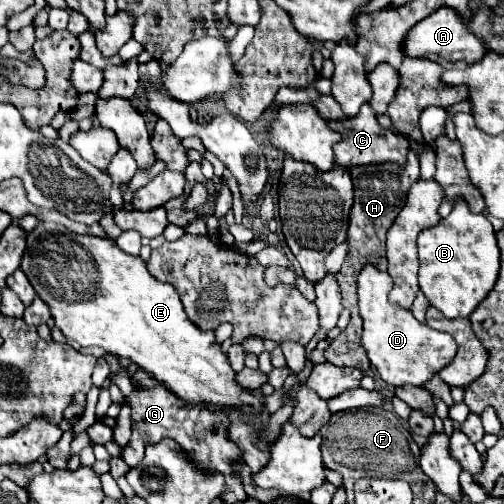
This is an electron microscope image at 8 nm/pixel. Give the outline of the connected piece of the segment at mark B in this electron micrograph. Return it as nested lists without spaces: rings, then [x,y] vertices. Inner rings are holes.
[[[456,199],[454,209],[446,219],[418,235],[418,257],[420,289],[448,319],[470,317],[470,313],[488,297],[500,273],[500,249],[494,227],[484,215],[474,215],[464,199]]]

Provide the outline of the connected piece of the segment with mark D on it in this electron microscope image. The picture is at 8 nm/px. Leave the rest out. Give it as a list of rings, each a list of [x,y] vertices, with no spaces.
[[[364,265],[362,273],[358,275],[358,305],[360,315],[364,319],[364,333],[362,333],[362,345],[368,353],[370,363],[378,369],[380,377],[398,387],[398,385],[424,385],[434,373],[438,373],[444,365],[448,365],[456,355],[456,341],[442,331],[434,331],[432,327],[420,323],[414,319],[414,315],[408,309],[402,309],[388,301],[388,293],[392,289],[392,277],[386,271],[380,271],[376,265]]]

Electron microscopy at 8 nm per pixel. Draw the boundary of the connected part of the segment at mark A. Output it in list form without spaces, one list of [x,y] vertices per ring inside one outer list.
[[[450,7],[438,9],[438,13],[432,13],[430,17],[426,17],[426,21],[420,21],[408,33],[408,37],[404,41],[406,55],[408,57],[426,57],[426,59],[438,61],[442,65],[444,65],[444,59],[452,61],[452,63],[470,63],[470,65],[472,65],[472,61],[480,61],[488,49],[486,49],[484,41],[470,31],[468,23],[470,23],[470,19],[462,19]]]

